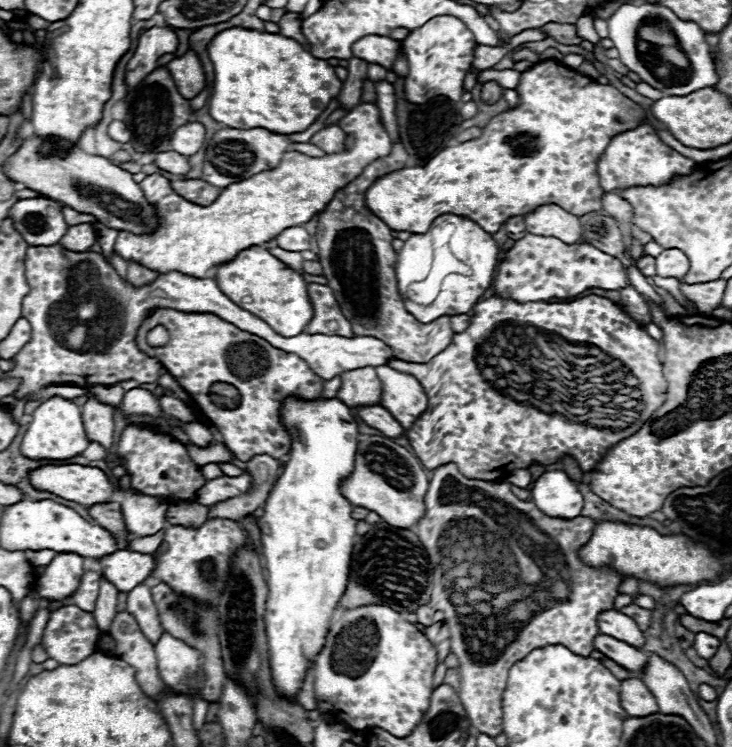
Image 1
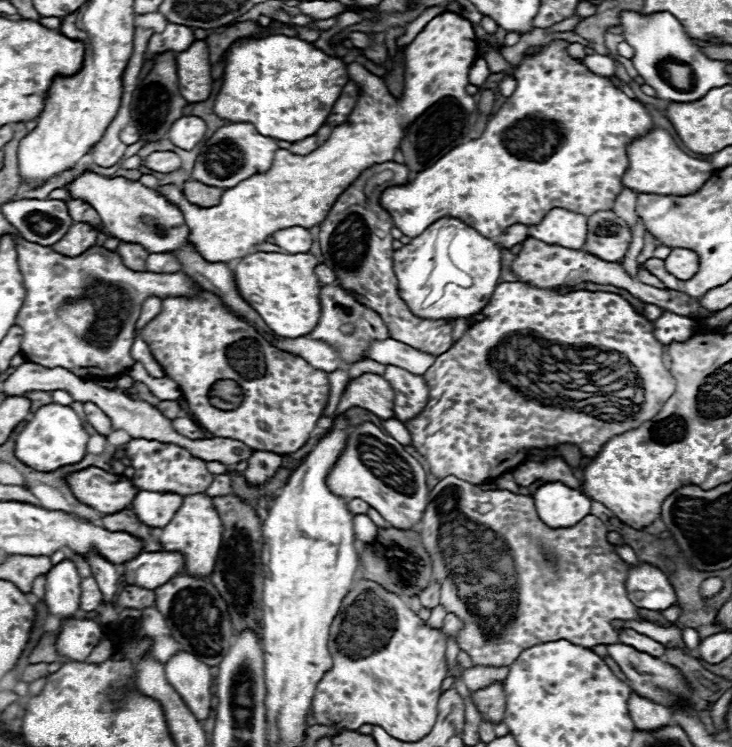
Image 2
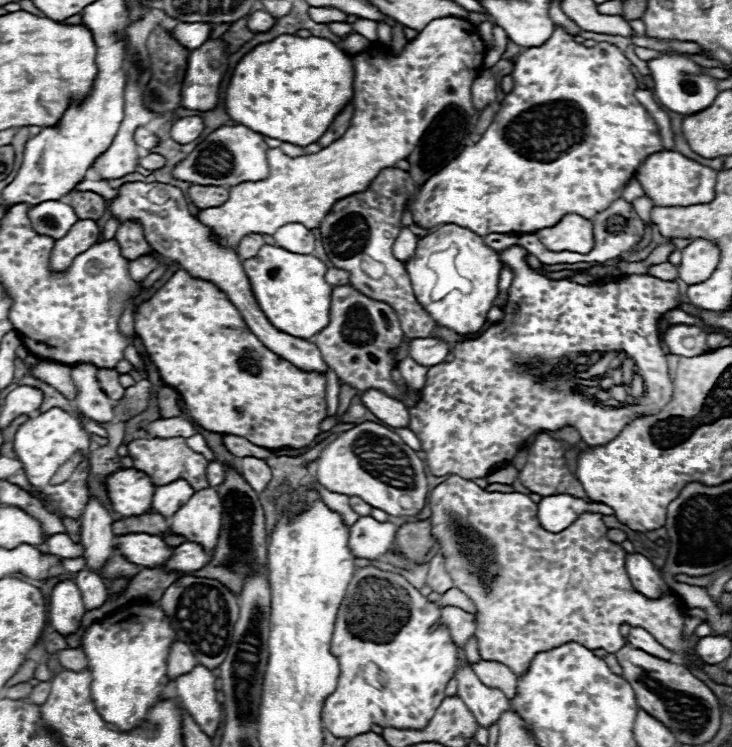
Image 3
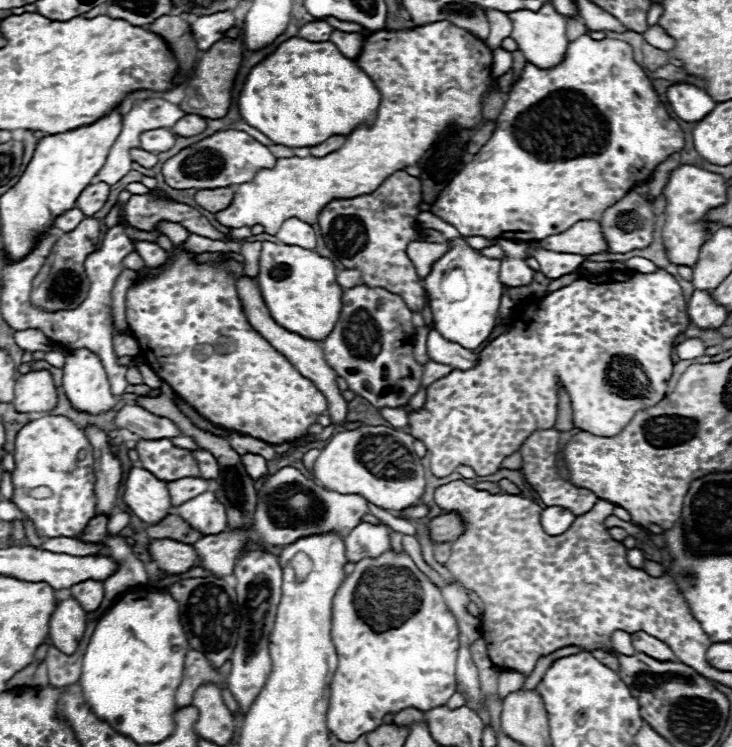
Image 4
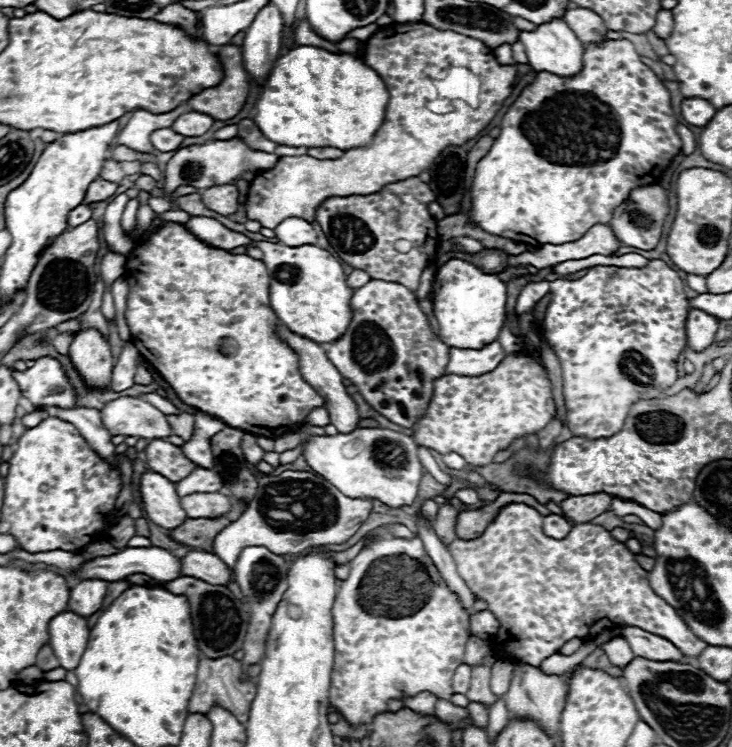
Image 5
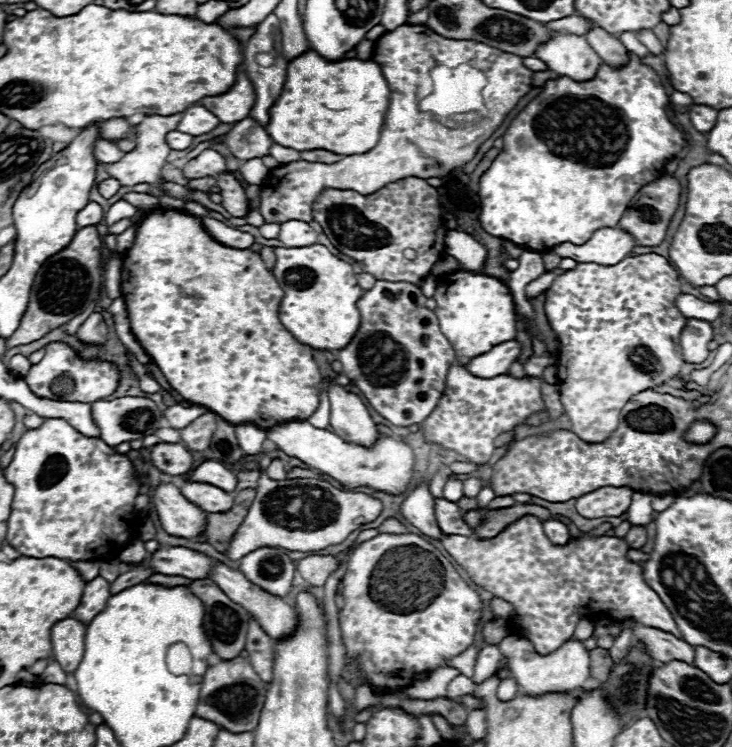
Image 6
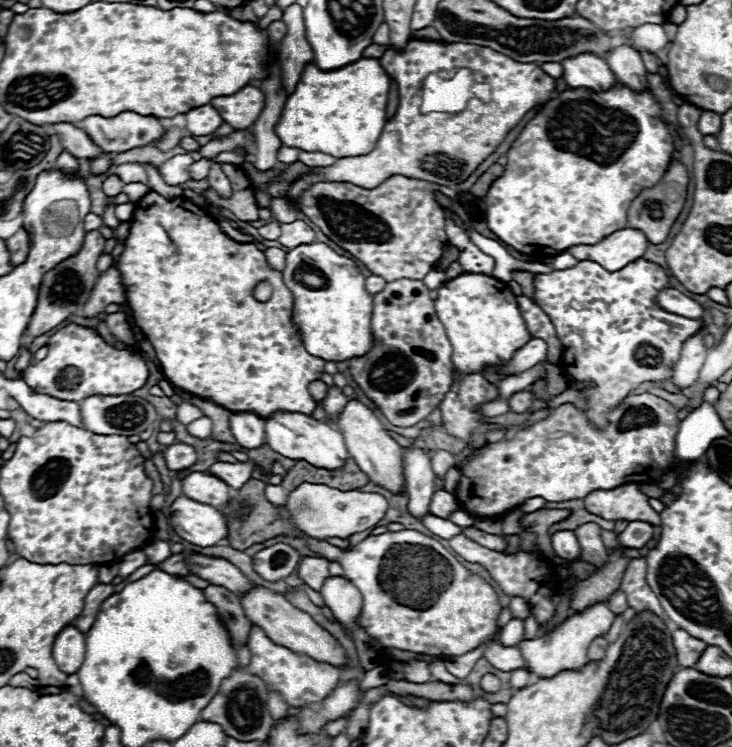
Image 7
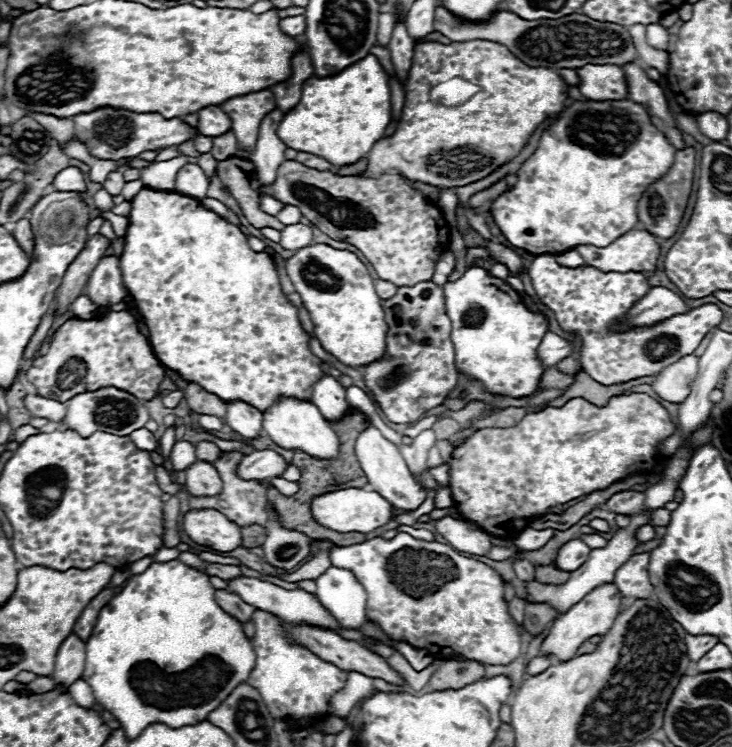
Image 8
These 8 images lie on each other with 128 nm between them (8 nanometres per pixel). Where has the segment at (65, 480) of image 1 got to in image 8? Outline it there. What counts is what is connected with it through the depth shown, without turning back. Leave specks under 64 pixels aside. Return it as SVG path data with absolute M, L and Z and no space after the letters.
M214 508L188 510L180 526L196 544L220 552L230 552L240 546L240 528Z

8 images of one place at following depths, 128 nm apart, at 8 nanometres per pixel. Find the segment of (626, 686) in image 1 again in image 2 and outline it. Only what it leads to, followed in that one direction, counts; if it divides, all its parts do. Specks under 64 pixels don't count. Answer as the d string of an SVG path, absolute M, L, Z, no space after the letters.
M636 692L630 694L630 718L640 730L656 730L664 724L674 724L674 718L662 704L654 704Z

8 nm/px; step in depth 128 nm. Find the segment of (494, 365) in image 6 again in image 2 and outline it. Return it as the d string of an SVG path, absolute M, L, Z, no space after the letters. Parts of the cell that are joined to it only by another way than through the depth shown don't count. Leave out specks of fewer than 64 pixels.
M386 338L386 340L370 342L368 356L364 360L374 360L374 362L380 362L380 364L406 368L408 372L422 376L432 366L436 356L424 354L424 352L420 352L420 350L408 346L408 344L402 344L398 340Z

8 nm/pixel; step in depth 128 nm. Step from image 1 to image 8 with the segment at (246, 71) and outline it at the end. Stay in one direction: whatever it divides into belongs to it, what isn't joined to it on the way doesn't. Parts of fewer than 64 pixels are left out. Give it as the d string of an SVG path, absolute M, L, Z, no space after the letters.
M368 54L334 76L310 76L302 86L300 102L284 114L278 126L278 138L288 148L316 154L334 166L344 166L358 162L384 136L390 114L388 76L378 58Z

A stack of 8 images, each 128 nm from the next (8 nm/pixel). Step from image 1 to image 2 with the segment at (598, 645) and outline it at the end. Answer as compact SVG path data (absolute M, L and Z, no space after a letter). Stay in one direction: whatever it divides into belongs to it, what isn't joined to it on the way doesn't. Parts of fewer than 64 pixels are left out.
M618 642L618 644L606 644L606 648L608 648L610 658L622 668L624 676L630 680L632 690L638 692L640 696L650 698L650 700L654 700L654 702L660 702L660 704L664 704L666 708L672 706L678 698L682 698L682 696L688 698L688 696L690 696L690 690L686 688L686 682L684 682L684 678L680 676L680 672L678 672L676 668L672 668L670 664L662 662L660 658L654 658L654 656L650 656L650 654L646 654L646 652L638 652L636 648L626 646L626 644L622 644L622 642Z

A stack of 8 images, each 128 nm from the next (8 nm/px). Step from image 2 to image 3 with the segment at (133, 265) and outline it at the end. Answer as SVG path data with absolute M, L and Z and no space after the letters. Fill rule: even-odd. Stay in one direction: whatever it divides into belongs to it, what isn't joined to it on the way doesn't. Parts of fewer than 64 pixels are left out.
M132 222L122 224L116 232L116 240L122 248L122 256L126 256L126 260L130 260L130 262L140 258L140 256L150 254L150 246L144 240L142 228L138 224L132 224ZM128 232L130 232L130 236L128 236Z

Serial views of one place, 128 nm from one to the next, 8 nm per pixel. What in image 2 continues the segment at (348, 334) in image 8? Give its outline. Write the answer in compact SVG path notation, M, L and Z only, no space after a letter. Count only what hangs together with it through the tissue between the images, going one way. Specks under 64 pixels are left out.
M254 252L234 264L234 282L240 296L262 316L266 326L284 338L298 338L308 334L320 318L320 282L314 266L320 260L312 254L278 254Z

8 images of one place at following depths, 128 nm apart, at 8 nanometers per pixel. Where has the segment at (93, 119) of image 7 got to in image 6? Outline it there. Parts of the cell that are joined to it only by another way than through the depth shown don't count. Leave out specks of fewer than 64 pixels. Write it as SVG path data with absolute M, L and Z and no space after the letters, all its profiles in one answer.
M112 118L112 120L106 120L106 122L96 122L100 128L102 128L102 134L104 138L122 138L122 136L130 136L134 132L134 126L126 124L124 118Z

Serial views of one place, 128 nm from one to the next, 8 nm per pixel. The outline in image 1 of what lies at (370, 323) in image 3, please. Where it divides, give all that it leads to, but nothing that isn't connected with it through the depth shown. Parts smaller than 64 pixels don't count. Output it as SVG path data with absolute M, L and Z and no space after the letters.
M308 284L308 298L314 308L306 332L326 332L330 336L354 336L350 322L344 318L332 290L324 284Z

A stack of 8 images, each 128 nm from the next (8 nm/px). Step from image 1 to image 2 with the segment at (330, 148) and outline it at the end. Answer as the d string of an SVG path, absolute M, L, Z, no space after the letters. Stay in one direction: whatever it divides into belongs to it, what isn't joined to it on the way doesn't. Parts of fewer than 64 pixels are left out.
M316 134L314 136L308 136L306 140L300 140L300 142L296 142L294 146L290 146L290 150L294 152L294 154L310 154L314 148L316 148L318 144L316 144Z

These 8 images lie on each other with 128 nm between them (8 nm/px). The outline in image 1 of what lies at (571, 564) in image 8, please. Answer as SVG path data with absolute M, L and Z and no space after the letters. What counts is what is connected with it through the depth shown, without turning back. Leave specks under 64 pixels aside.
M546 470L534 482L532 500L544 514L556 518L576 518L584 504L576 484L562 470Z

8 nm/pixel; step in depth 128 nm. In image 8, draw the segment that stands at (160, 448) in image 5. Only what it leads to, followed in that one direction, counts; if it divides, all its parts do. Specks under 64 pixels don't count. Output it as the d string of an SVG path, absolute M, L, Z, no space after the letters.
M180 440L174 444L174 448L170 452L170 462L172 462L174 470L184 470L190 464L194 464L194 460L198 460L194 444L190 444L186 440Z

